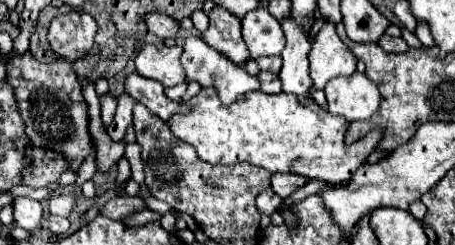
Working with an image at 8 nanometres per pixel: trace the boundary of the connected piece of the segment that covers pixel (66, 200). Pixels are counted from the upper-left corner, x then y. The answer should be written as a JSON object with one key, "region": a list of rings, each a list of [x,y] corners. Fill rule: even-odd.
{"region":[[[53,195],[49,199],[49,213],[51,215],[61,215],[61,217],[69,217],[71,209],[73,209],[73,195]]]}

